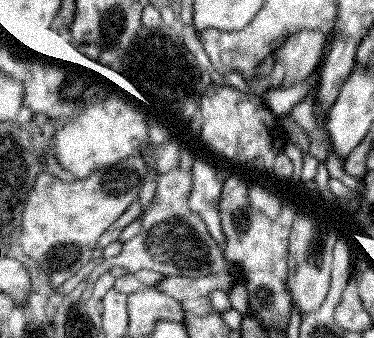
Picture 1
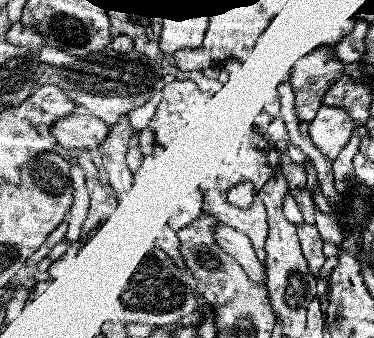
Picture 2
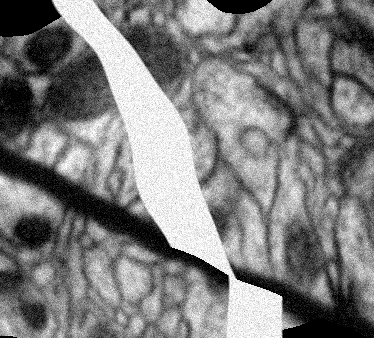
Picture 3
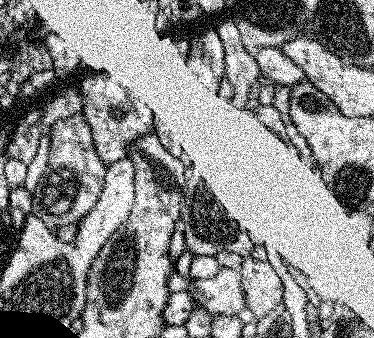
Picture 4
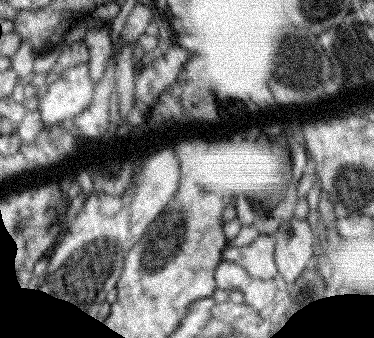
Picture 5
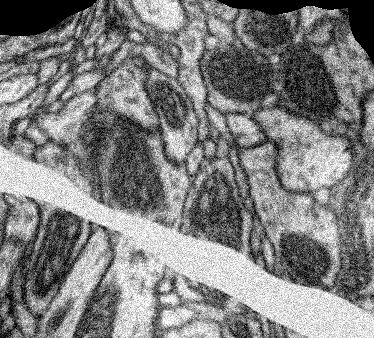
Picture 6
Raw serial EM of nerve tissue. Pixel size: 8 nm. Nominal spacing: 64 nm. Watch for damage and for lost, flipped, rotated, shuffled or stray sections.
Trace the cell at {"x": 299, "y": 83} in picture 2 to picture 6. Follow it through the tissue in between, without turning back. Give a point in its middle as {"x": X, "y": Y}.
{"x": 51, "y": 66}

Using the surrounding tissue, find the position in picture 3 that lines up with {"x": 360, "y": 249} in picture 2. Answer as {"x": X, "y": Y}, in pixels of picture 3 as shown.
{"x": 364, "y": 198}

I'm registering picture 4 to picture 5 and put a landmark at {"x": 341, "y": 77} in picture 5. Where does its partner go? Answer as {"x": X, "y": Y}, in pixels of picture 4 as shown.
{"x": 321, "y": 26}

